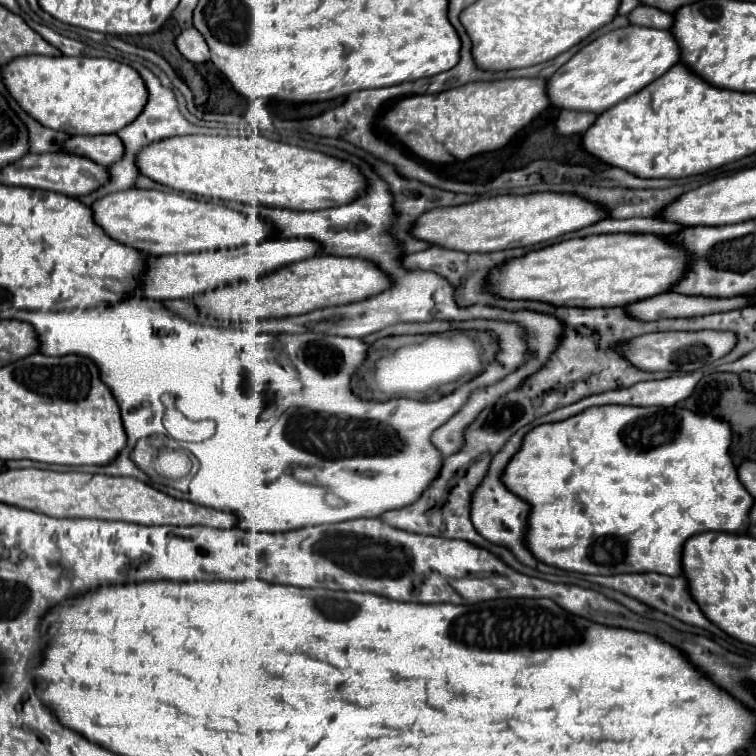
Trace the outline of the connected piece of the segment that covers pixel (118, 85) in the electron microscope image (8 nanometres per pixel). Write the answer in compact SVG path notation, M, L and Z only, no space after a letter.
M23 56L3 66L11 96L43 126L75 134L115 134L131 124L147 104L147 88L139 72L109 58L89 56Z

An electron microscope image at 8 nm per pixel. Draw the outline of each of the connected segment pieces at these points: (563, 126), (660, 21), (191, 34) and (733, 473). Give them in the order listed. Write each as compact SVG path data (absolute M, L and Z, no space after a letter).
M561 110L559 120L557 120L557 132L563 134L563 136L585 132L595 122L595 118L597 118L597 114L593 114L593 112Z
M639 6L629 14L629 20L631 20L631 24L651 26L651 28L667 28L669 30L675 22L675 16L665 12L665 10L653 8L653 6Z
M185 28L177 40L175 40L179 52L193 64L203 64L211 58L211 52L207 48L207 42L203 40L203 34L197 32L197 28Z
M595 406L595 408L587 408L583 410L581 414L577 416L571 416L563 422L553 422L553 424L541 424L541 426L535 426L523 440L523 446L521 450L511 458L511 462L507 464L505 468L505 474L503 474L503 482L505 486L521 496L525 502L531 504L531 516L529 516L529 532L527 532L527 546L529 550L533 552L533 556L549 566L555 566L555 568L561 568L561 570L571 570L571 572L581 572L581 574L623 574L623 572L663 572L667 576L681 576L683 574L683 566L681 566L681 550L683 550L683 544L687 538L699 534L699 532L707 532L707 530L719 530L719 532L731 532L731 534L745 534L747 532L747 512L751 512L751 504L755 500L751 500L749 492L743 488L743 484L739 484L739 478L737 478L737 470L733 466L733 460L729 456L729 446L731 446L731 428L725 420L717 420L717 418L711 418L711 416L699 416L687 408L639 408L639 406Z

